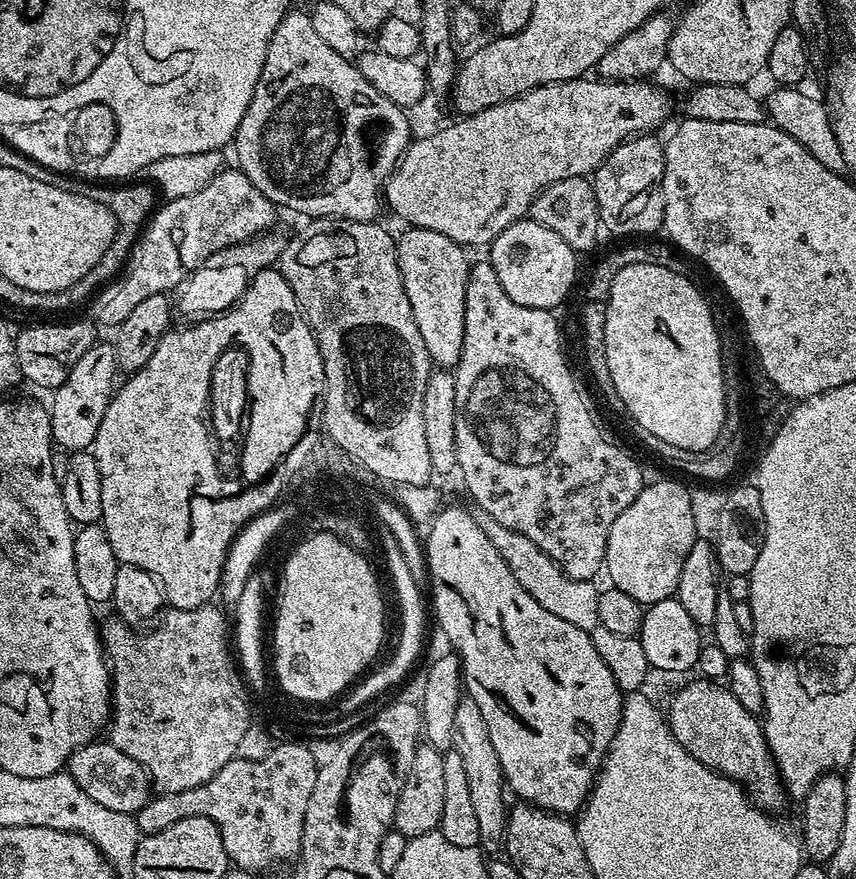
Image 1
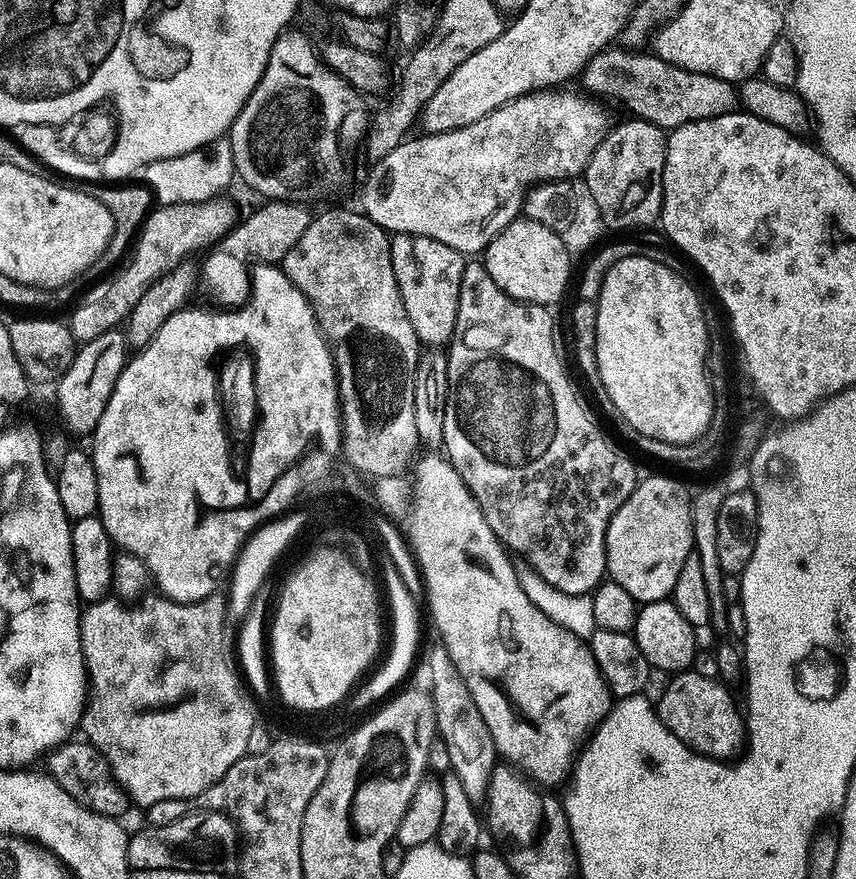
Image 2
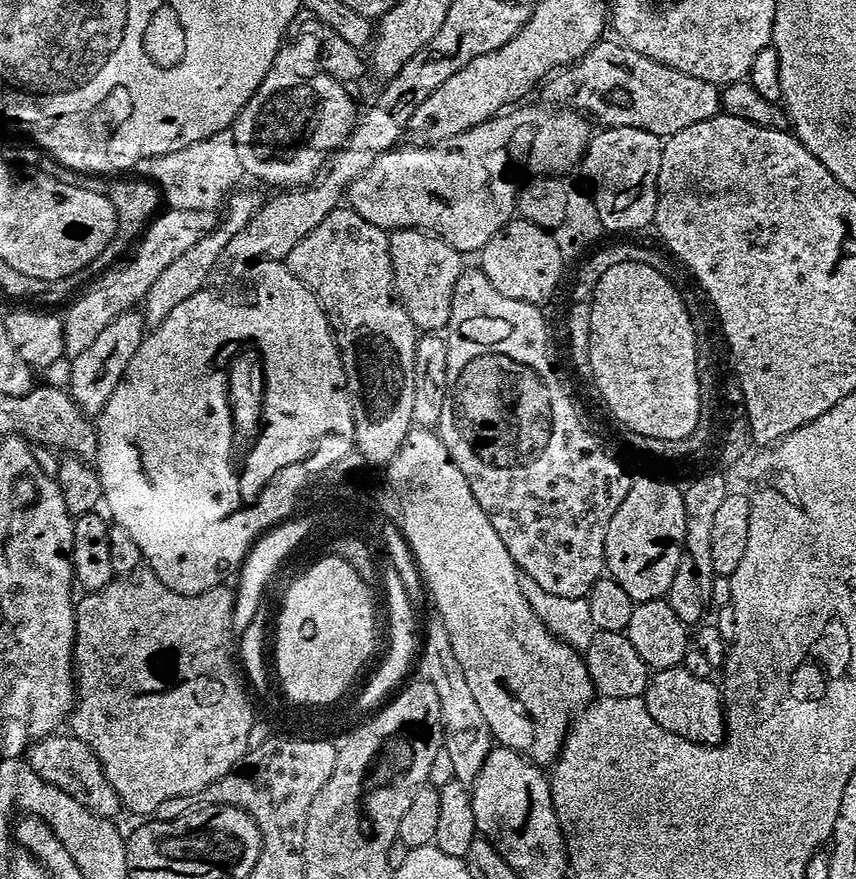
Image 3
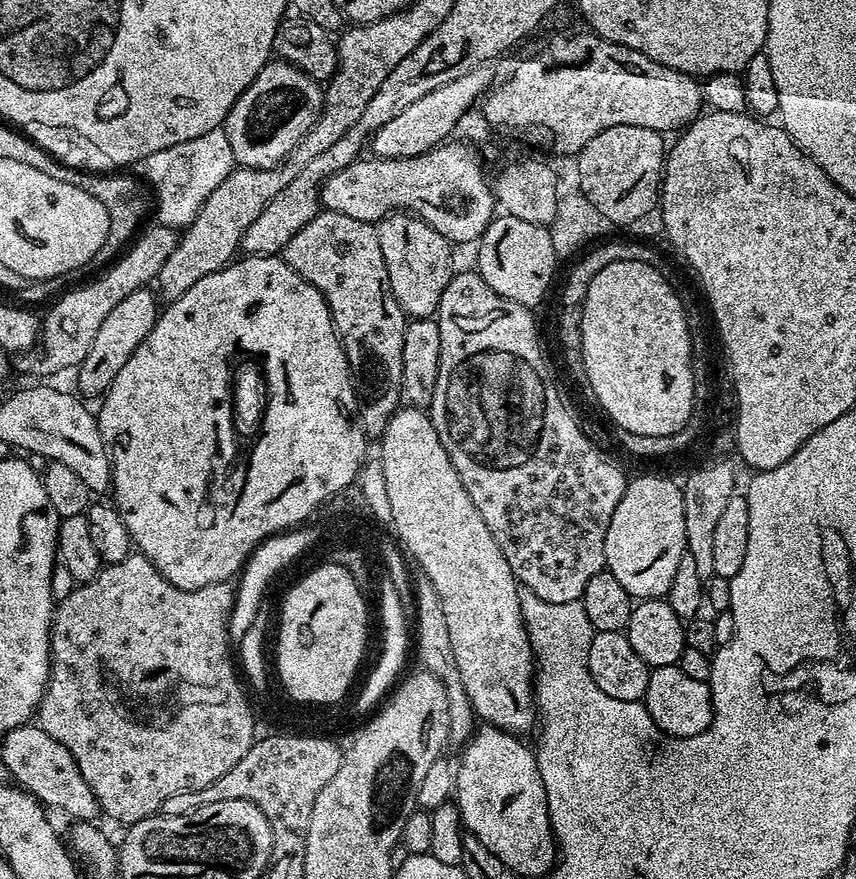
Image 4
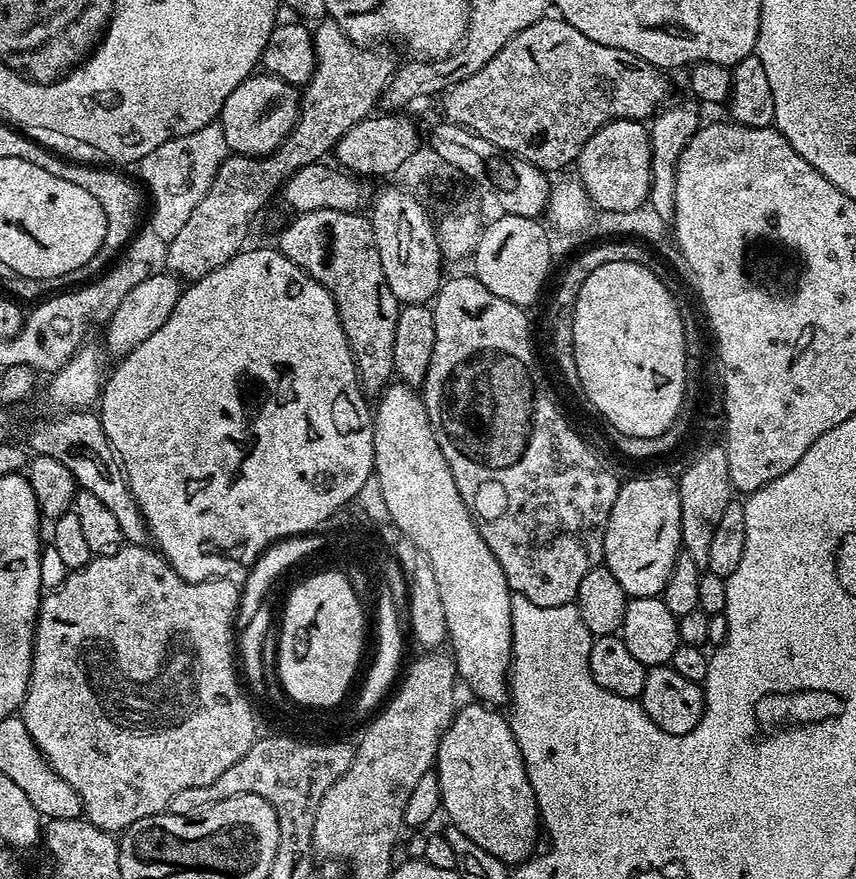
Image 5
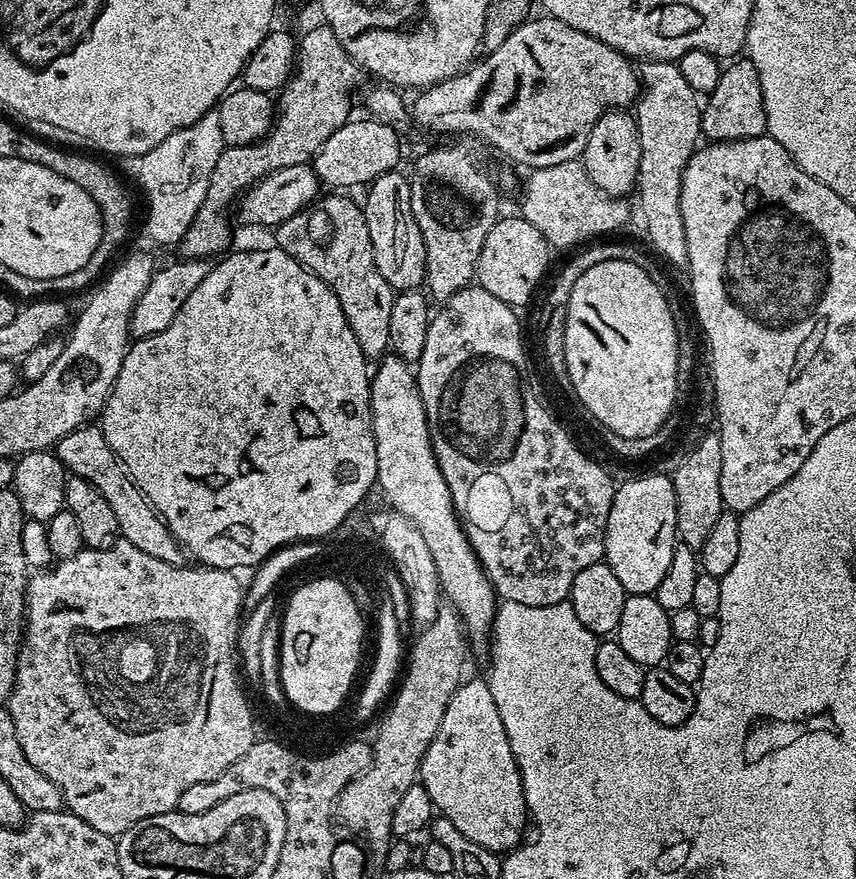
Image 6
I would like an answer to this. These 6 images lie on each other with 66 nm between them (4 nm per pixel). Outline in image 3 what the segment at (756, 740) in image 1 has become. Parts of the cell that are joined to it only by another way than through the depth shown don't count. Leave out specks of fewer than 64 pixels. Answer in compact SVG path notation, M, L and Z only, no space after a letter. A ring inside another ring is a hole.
M683 666L679 668L662 668L651 677L647 692L643 697L644 705L650 710L650 718L658 722L668 732L678 734L695 744L717 745L723 741L726 735L726 713L724 711L724 698L722 688L715 679L694 678L690 670Z

